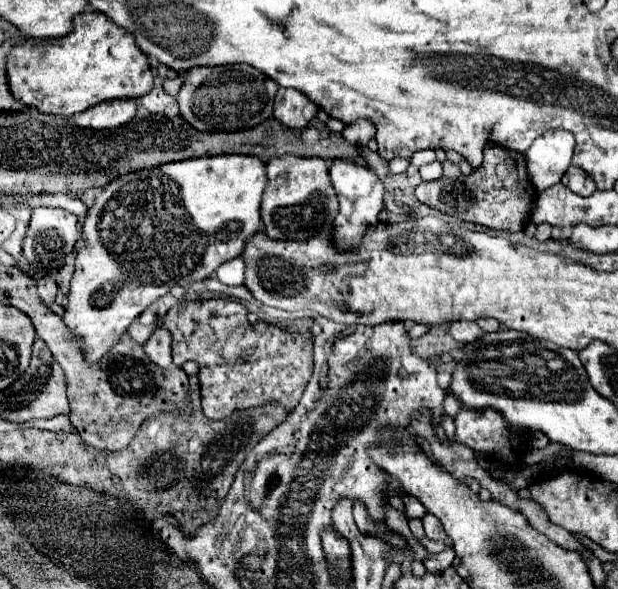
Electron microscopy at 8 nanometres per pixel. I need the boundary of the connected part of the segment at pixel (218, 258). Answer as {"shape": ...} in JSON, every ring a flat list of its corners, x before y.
{"shape":[[210,155,142,169,114,179,96,197,82,227,86,245,78,251,62,321,78,343,86,363,98,363,128,325,174,285,208,279,222,263,238,257,250,235,260,231,260,201,266,189,266,165,256,155]]}

